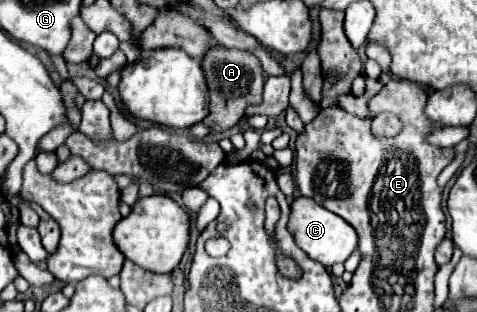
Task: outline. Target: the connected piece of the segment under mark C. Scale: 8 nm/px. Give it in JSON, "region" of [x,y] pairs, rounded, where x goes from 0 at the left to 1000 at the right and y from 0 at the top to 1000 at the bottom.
{"region":[[[627,628],[610,654],[610,686],[606,686],[606,737],[623,776],[623,788],[660,840],[673,840],[681,859],[694,859],[702,840],[723,840],[736,808],[748,795],[748,750],[744,737],[715,699],[702,692],[698,679],[681,673],[652,635]]]}

